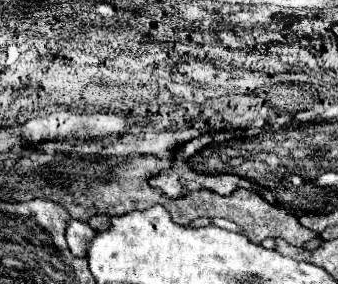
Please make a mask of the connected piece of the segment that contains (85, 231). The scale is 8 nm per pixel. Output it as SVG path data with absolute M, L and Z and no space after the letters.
M69 220L67 224L67 242L75 256L85 256L89 242L95 238L95 230L89 224L83 224L79 220Z

